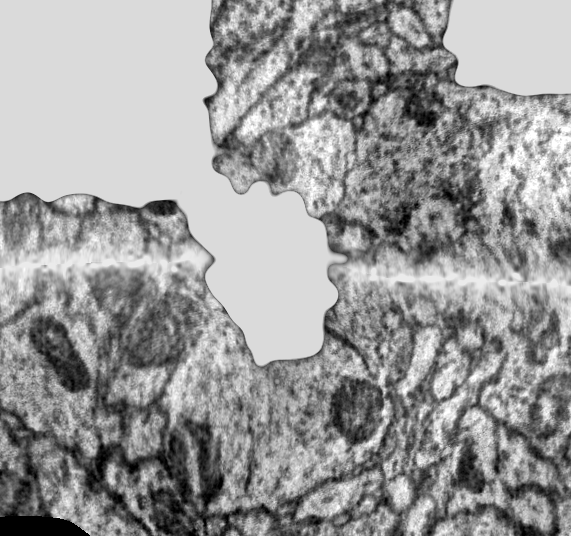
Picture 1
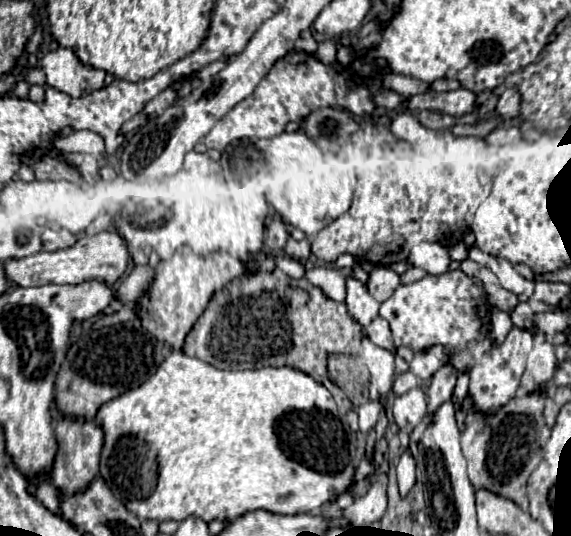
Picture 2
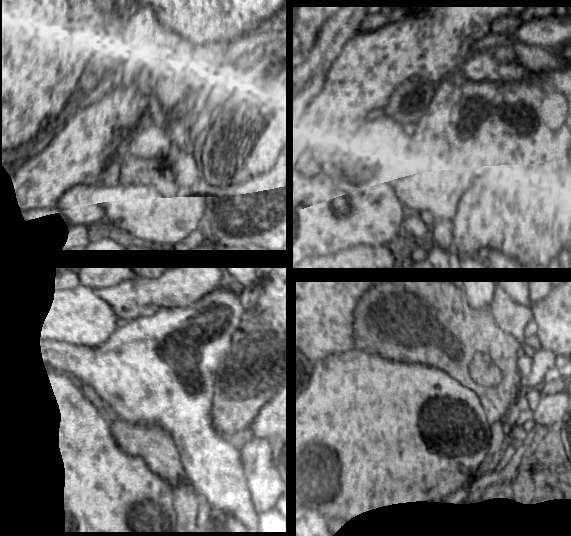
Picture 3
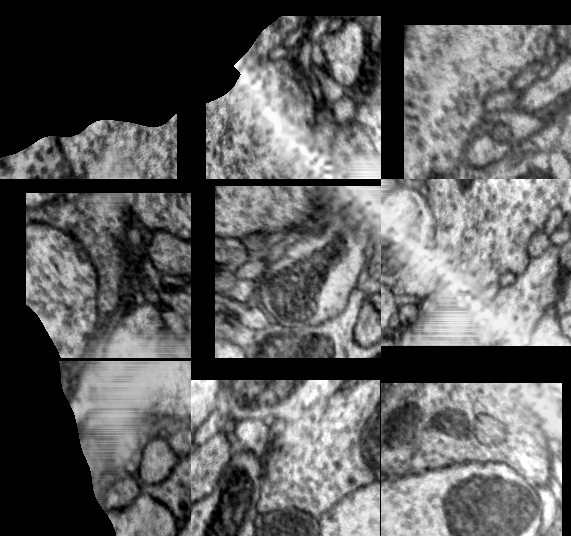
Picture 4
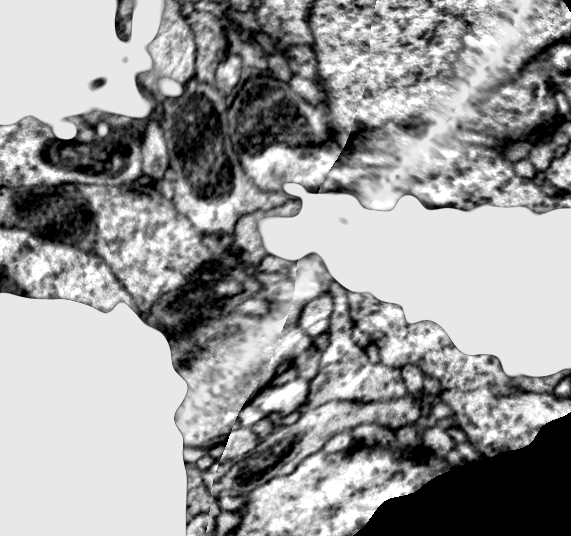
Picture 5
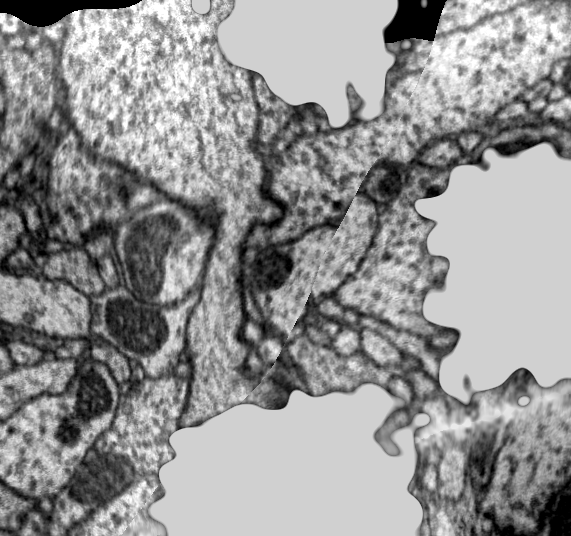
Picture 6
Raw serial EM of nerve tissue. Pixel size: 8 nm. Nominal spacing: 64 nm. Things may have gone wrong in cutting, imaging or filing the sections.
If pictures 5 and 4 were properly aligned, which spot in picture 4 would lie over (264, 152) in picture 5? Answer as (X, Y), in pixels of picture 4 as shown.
(314, 304)

